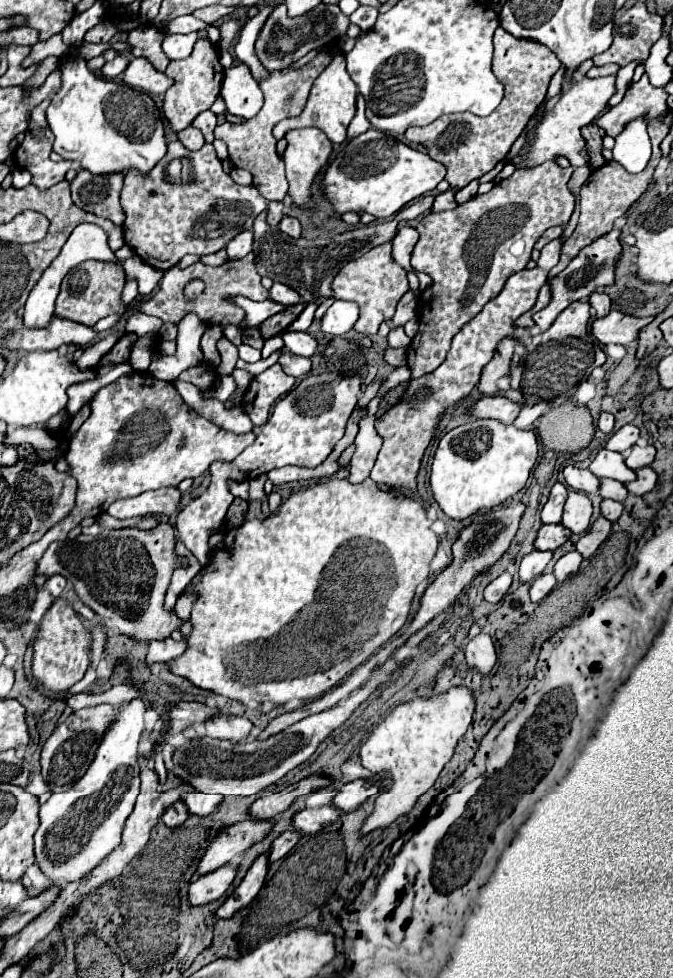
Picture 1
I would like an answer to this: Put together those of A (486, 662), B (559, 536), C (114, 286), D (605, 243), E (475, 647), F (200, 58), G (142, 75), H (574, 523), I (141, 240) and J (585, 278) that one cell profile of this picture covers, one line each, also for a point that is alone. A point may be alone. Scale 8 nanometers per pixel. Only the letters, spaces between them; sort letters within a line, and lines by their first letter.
A E
B
C
D J
F
G
H
I

